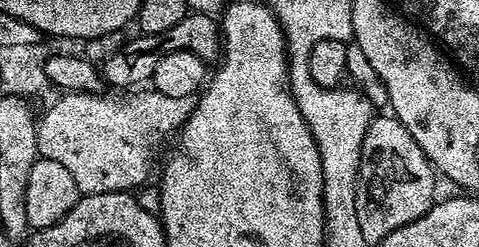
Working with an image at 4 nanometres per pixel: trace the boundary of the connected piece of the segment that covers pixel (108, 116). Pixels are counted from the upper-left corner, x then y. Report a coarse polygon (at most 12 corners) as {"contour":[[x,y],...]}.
{"contour":[[67,92],[37,122],[39,156],[80,193],[149,179],[199,96]]}

